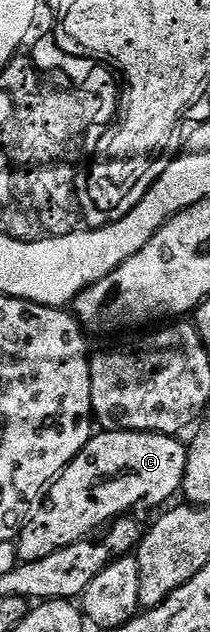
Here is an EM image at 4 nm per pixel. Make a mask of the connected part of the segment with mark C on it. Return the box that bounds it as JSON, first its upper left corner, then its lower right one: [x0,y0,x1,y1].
[16,429,187,561]

